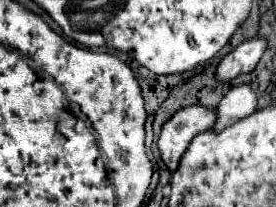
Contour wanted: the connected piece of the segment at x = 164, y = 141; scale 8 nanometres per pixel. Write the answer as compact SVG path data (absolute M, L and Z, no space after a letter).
M186 106L180 108L164 126L158 140L162 160L170 170L178 168L182 154L186 152L190 140L216 122L216 110L206 106Z

